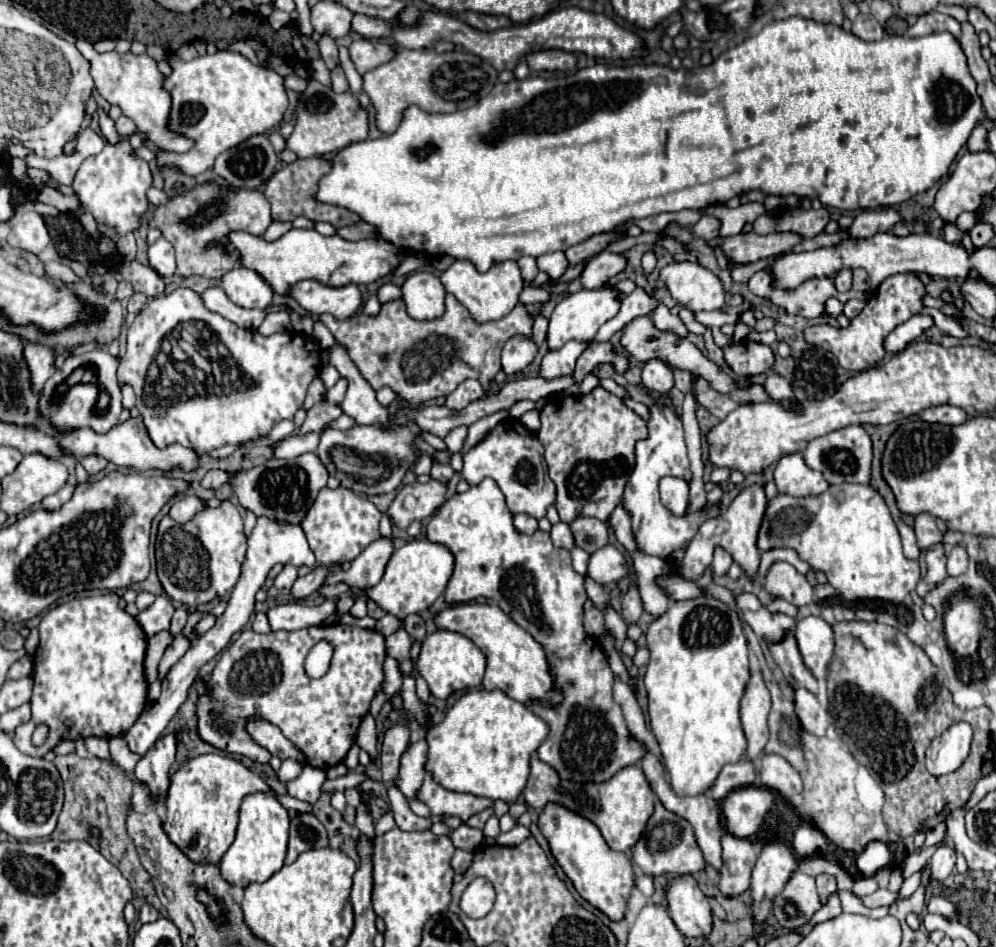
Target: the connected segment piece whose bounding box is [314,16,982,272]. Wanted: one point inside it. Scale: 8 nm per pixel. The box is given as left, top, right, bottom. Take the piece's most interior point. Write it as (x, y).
(538, 165)

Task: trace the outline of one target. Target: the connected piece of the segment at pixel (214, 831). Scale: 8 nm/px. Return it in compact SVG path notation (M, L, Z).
M220 754L196 756L170 778L164 830L192 862L218 864L234 840L238 808L244 796L256 792L270 792L270 786L242 762Z

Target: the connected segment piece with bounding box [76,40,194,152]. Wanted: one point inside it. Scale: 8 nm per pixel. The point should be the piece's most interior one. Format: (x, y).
(134, 83)

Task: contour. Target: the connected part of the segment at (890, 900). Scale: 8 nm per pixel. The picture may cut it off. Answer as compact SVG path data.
M878 888L874 894L864 896L862 900L864 900L864 904L866 904L868 908L878 908L878 906L890 906L890 904L894 904L898 898L900 898L898 892L890 892L890 890L886 890L886 888Z

